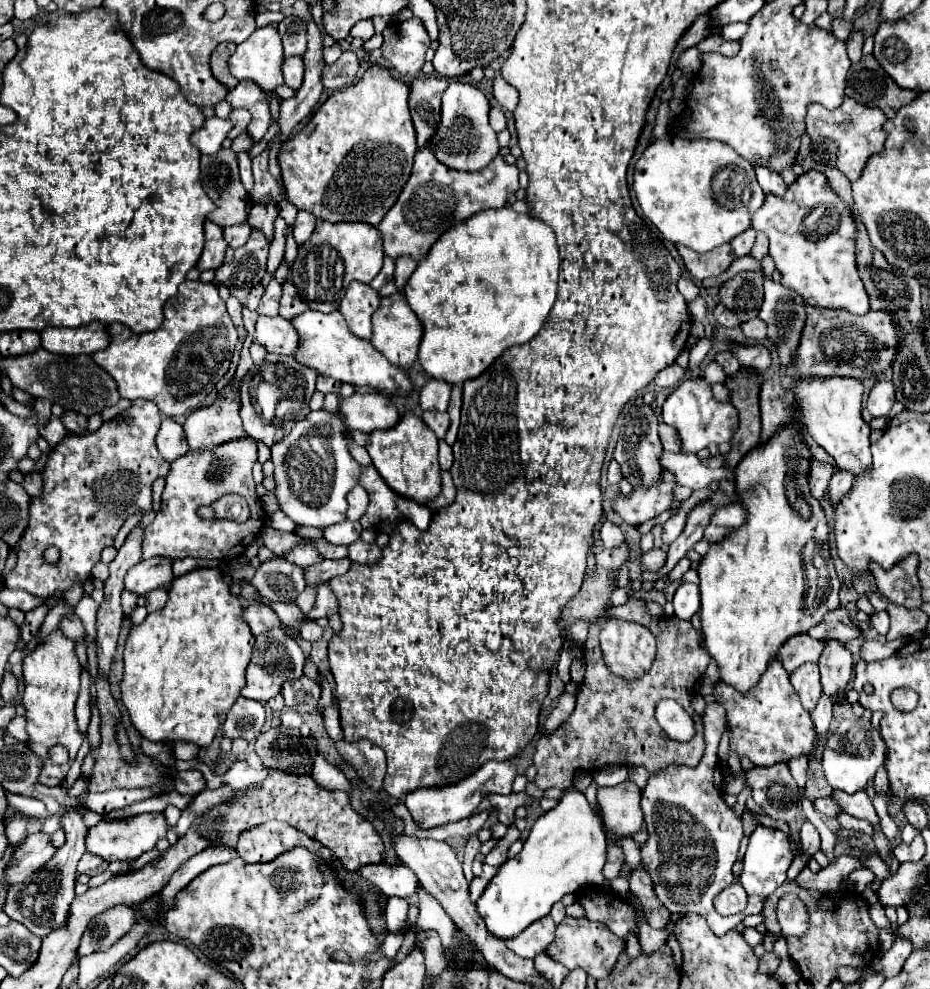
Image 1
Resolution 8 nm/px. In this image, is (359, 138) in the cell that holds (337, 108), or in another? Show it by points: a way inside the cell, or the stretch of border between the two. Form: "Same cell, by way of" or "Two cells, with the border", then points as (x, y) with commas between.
Same cell, by way of (346, 124)

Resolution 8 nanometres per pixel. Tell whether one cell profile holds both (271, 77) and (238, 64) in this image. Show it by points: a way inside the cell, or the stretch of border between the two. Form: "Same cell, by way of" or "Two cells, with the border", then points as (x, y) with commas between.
Same cell, by way of (254, 73)

